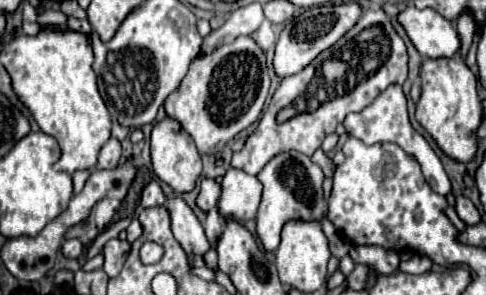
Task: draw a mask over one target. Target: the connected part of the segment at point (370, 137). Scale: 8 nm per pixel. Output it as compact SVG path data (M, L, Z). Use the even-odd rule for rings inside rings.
M393 83L391 87L387 87L387 91L383 91L371 105L367 105L361 113L353 113L345 119L345 129L351 137L357 137L361 139L365 145L375 145L375 143L397 143L399 147L403 147L407 153L415 155L415 159L419 161L421 169L423 169L423 175L425 175L425 181L431 185L433 191L437 191L439 195L447 195L451 193L451 183L449 183L449 177L439 161L439 157L435 155L435 151L429 147L429 143L411 127L409 123L409 115L407 115L407 99L403 95L403 89L401 85Z

